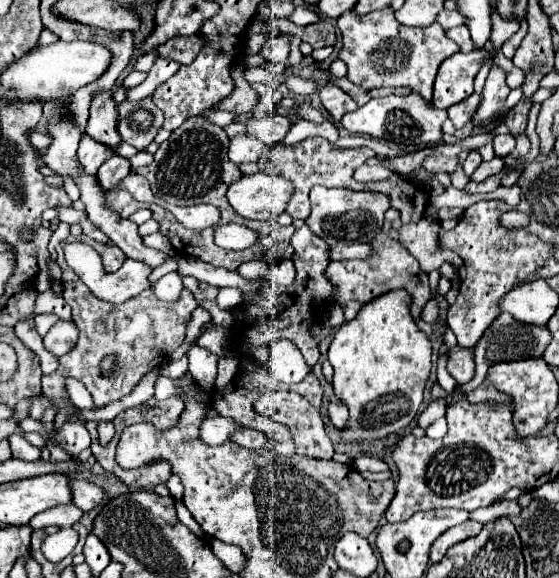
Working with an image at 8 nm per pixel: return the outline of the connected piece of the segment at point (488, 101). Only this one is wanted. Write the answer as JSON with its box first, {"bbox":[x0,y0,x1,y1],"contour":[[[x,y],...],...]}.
{"bbox":[472,66,510,122],"contour":[[[492,66],[488,78],[486,78],[486,86],[482,92],[482,102],[472,118],[472,122],[486,122],[490,118],[494,118],[496,114],[500,114],[500,110],[506,104],[506,96],[510,94],[510,88],[506,84],[506,76],[504,70]]]}

